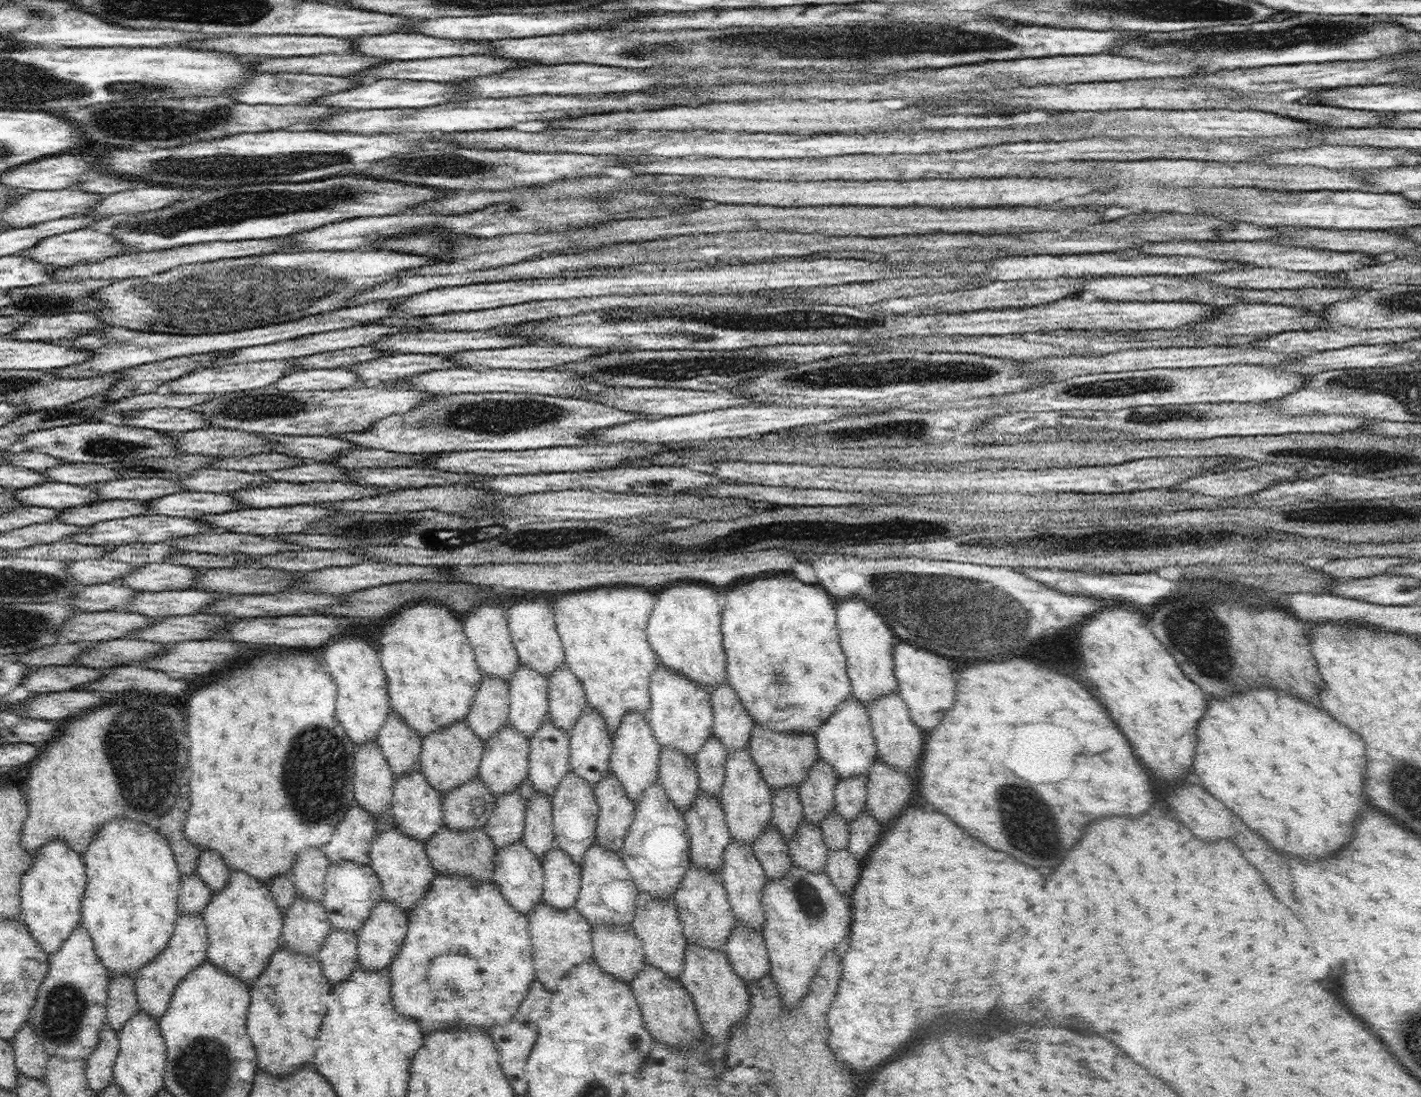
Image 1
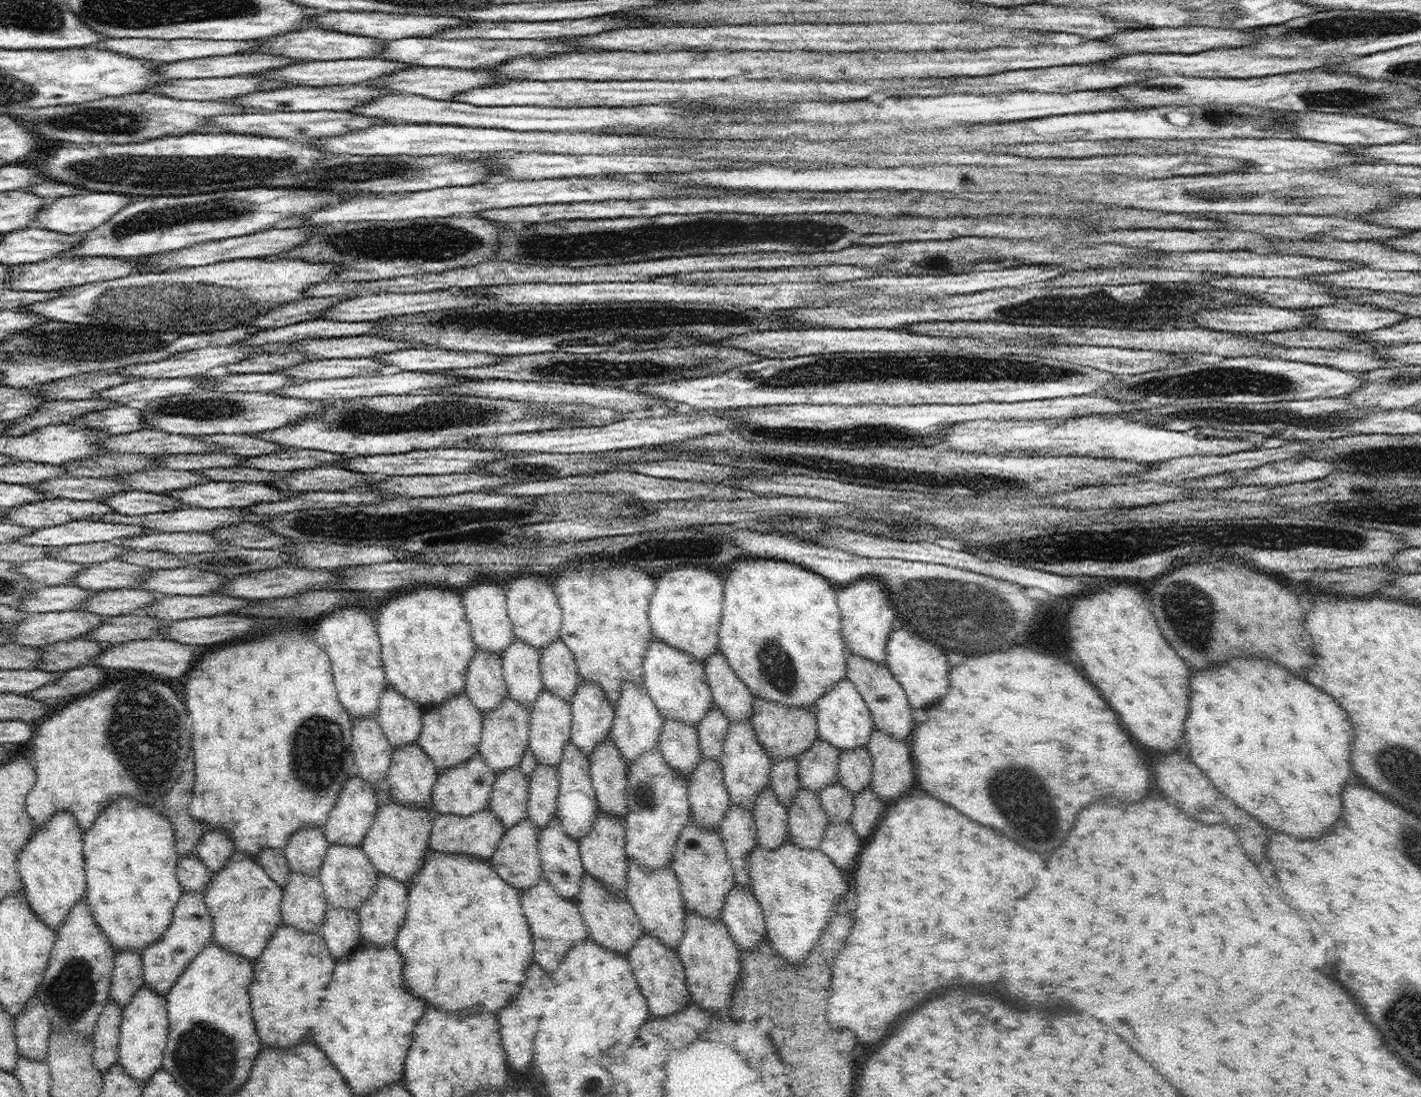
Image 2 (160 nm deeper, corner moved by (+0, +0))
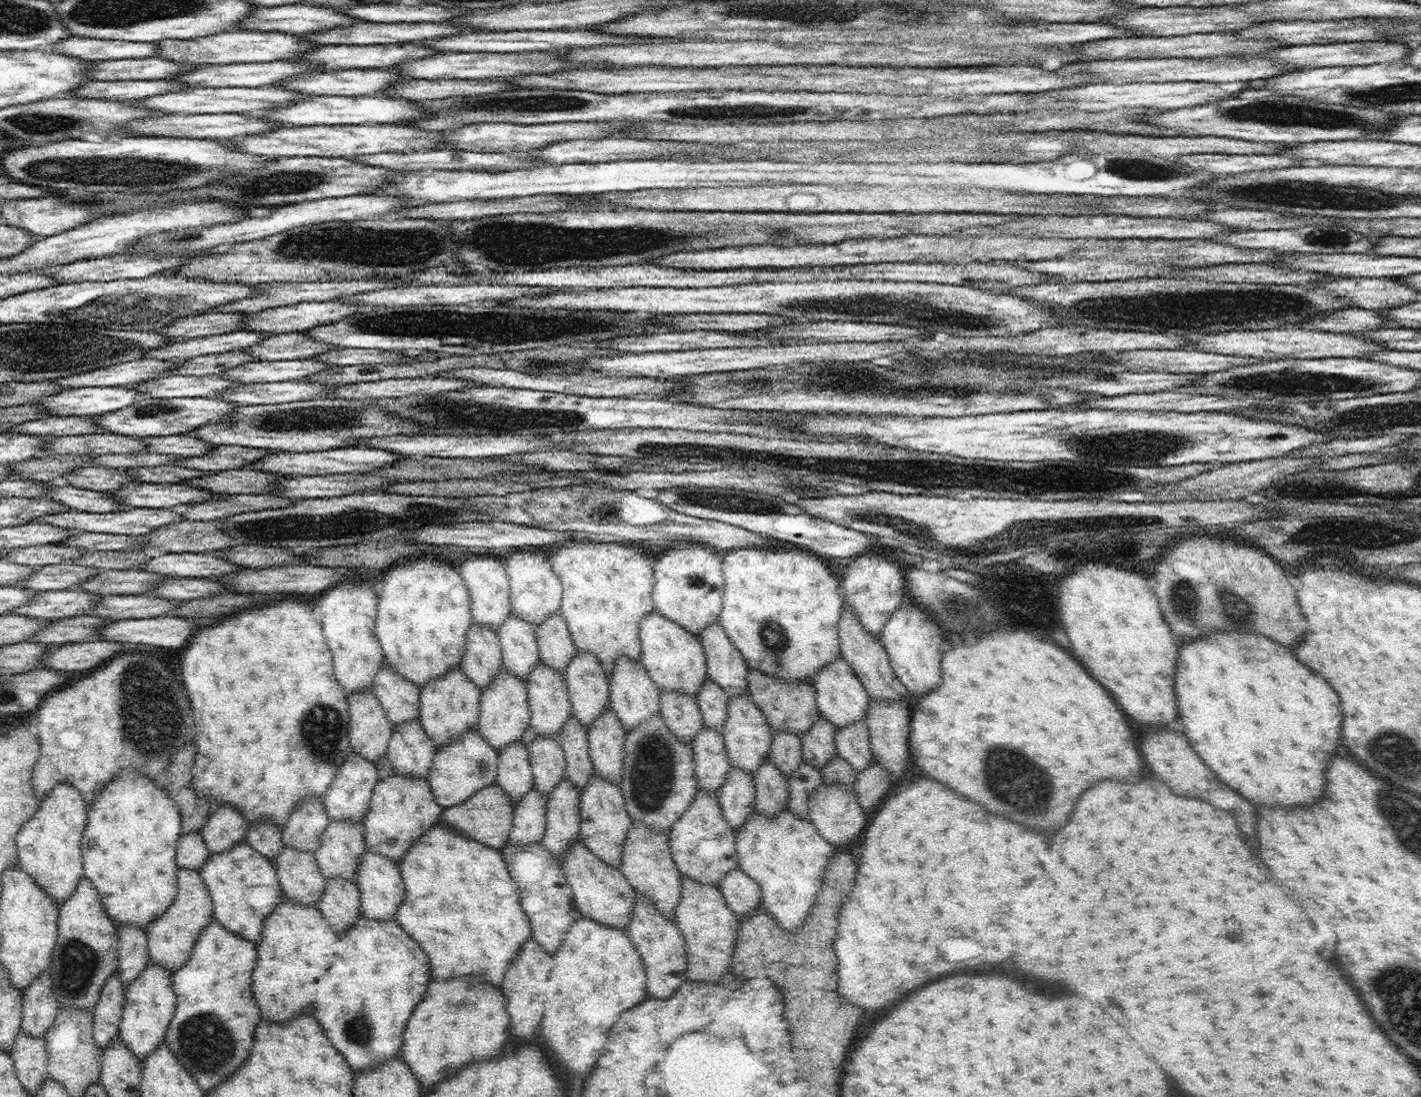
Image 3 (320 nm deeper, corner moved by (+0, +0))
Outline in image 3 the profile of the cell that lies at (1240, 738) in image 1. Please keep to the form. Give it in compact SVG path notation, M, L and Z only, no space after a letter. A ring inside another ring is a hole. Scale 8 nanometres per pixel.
M1226 630L1208 634L1204 640L1182 644L1176 668L1176 696L1180 720L1186 736L1200 758L1230 784L1238 794L1256 806L1310 806L1298 802L1316 802L1326 788L1326 762L1336 752L1342 728L1340 698L1330 684L1316 672L1304 668L1298 658L1278 642Z

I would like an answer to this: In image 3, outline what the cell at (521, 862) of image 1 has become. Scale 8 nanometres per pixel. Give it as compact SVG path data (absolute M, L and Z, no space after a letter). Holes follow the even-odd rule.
M533 786L515 806L512 832L509 834L508 843L531 845L543 839L547 827L549 797L538 794L534 789Z

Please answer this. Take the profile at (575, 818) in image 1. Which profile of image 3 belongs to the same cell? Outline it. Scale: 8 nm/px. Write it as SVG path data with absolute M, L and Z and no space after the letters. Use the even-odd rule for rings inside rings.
M571 714L557 736L560 739L567 762L566 779L577 786L576 790L580 794L586 790L585 788L594 772L593 762L589 755L587 731L578 717Z

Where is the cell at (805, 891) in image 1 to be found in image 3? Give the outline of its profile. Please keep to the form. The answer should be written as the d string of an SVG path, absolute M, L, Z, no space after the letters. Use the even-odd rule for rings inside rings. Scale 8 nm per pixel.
M786 806L775 817L760 814L755 810L739 828L735 838L735 847L738 867L760 885L761 905L766 907L771 917L774 917L783 929L789 933L799 931L822 886L823 872L827 867L829 856L833 853L833 846L808 819L792 814Z

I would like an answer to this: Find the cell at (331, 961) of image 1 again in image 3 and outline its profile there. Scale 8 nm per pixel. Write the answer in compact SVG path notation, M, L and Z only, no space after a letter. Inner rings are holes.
M340 877L325 878L325 881L317 907L334 932L344 934L362 914L359 886L357 881Z

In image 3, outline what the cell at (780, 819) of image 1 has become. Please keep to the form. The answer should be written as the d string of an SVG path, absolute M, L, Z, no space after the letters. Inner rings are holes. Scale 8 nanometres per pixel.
M778 731L773 735L773 741L769 750L770 761L772 761L788 778L791 772L801 765L803 761L802 741L799 734L788 731Z

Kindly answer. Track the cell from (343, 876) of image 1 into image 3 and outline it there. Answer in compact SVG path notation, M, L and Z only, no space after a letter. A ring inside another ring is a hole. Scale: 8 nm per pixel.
M330 821L315 857L326 879L355 880L361 856L368 850L362 821Z

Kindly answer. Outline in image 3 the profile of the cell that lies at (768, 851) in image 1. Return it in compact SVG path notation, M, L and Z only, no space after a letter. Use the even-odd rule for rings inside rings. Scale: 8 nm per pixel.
M770 756L762 761L762 764L754 772L754 777L756 812L775 817L787 806L789 778L770 761Z

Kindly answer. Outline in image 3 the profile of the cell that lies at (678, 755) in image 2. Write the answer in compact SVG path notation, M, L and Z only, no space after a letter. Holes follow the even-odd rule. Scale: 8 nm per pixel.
M662 691L660 712L669 729L681 741L690 743L695 734L704 726L703 716L697 698L676 691Z

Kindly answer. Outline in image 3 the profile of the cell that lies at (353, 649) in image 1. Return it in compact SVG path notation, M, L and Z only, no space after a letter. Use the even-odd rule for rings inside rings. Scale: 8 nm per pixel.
M344 582L336 588L326 590L324 594L316 596L313 603L313 611L316 618L320 620L326 642L334 654L334 672L336 680L340 682L347 694L359 693L372 689L375 681L375 674L383 663L383 648L375 633L375 622L377 619L377 592L373 590L372 582Z

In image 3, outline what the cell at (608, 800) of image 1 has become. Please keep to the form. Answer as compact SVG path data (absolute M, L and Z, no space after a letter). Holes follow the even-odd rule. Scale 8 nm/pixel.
M606 707L589 726L587 739L594 773L620 784L627 730L612 707Z

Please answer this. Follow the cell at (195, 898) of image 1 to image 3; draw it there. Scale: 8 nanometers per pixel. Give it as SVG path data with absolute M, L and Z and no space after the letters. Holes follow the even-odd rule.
M201 830L186 833L178 839L176 864L179 869L192 869L200 872L210 855Z

